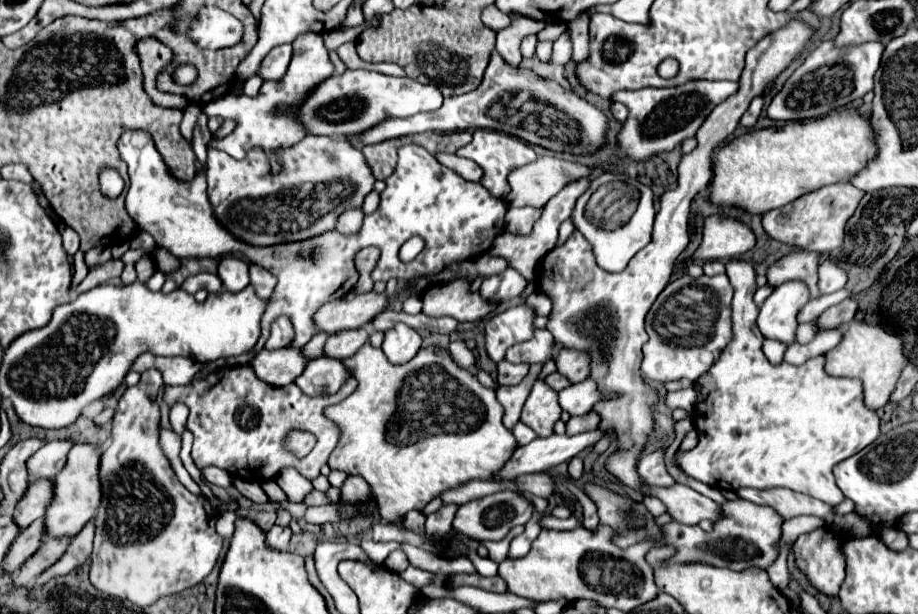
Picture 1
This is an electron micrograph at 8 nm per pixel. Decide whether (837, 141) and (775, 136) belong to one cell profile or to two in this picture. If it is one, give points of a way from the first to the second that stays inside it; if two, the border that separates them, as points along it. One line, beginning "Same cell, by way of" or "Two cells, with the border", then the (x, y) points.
Same cell, by way of (806, 137)

